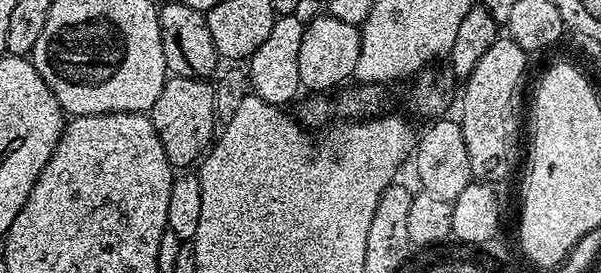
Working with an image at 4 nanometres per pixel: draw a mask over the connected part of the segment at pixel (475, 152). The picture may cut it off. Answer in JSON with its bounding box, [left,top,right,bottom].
[458,35,529,182]

